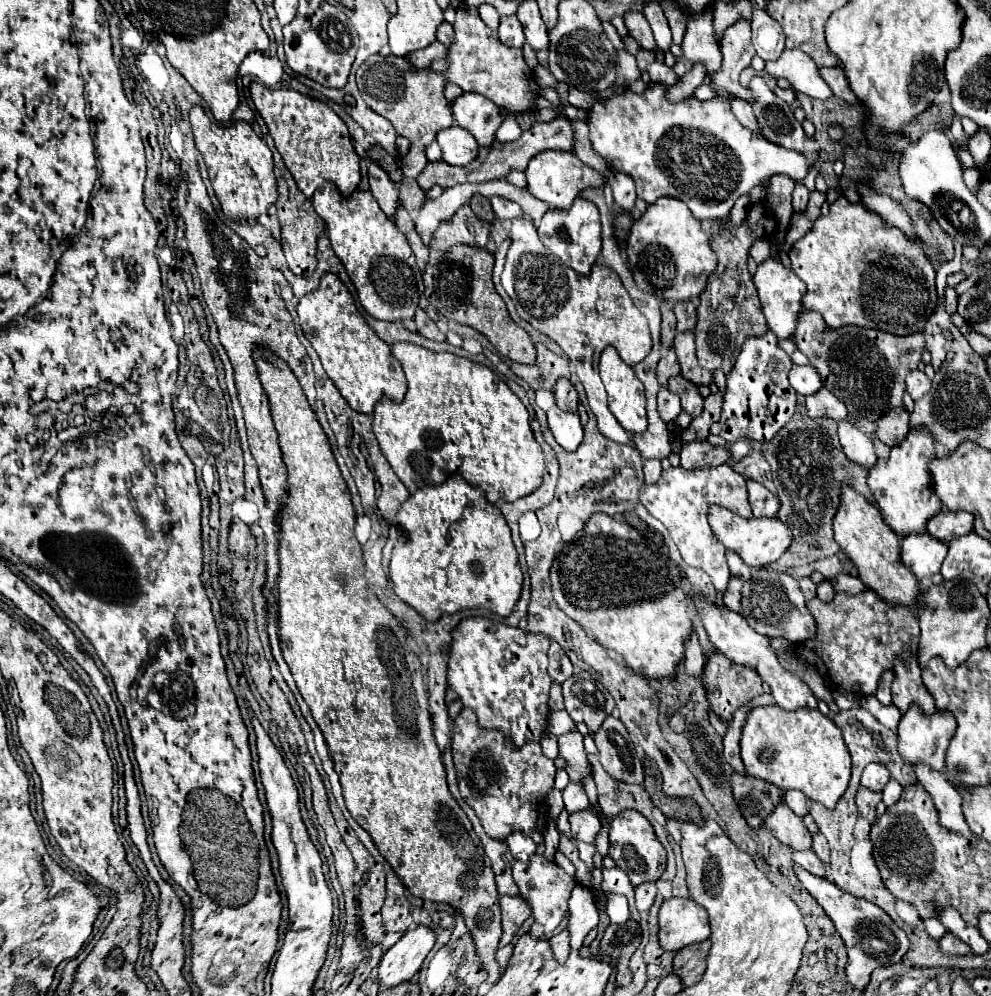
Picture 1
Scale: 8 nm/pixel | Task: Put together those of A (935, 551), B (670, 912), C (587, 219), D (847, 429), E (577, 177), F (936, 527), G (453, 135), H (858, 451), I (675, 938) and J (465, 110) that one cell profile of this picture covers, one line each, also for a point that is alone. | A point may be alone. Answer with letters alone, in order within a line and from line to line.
A
B I
C
D H
E
F
G
J

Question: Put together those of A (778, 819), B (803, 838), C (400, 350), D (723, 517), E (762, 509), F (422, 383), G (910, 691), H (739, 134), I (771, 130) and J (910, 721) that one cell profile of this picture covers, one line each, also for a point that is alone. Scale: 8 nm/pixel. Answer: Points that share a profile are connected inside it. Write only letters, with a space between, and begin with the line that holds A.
A B
C F
D
E
G
H
I
J

